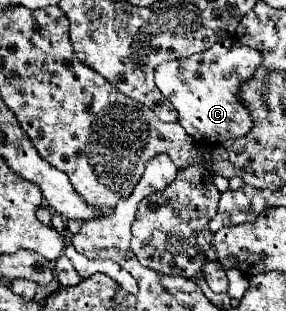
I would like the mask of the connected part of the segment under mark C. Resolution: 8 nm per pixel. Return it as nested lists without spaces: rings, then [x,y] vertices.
[[[219,39],[211,49],[203,51],[203,53],[195,53],[185,59],[161,63],[155,69],[155,85],[173,103],[175,111],[179,113],[179,123],[183,125],[187,135],[191,135],[197,143],[223,143],[227,139],[243,137],[253,127],[249,111],[239,101],[237,91],[239,91],[239,85],[257,71],[259,65],[261,65],[259,51],[255,51],[247,45],[241,45],[237,39]]]

